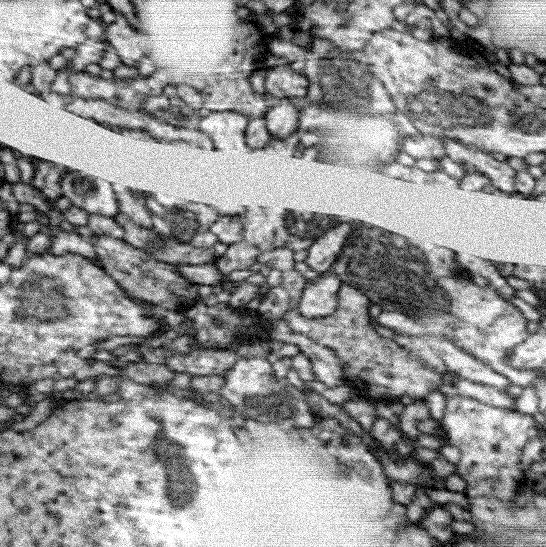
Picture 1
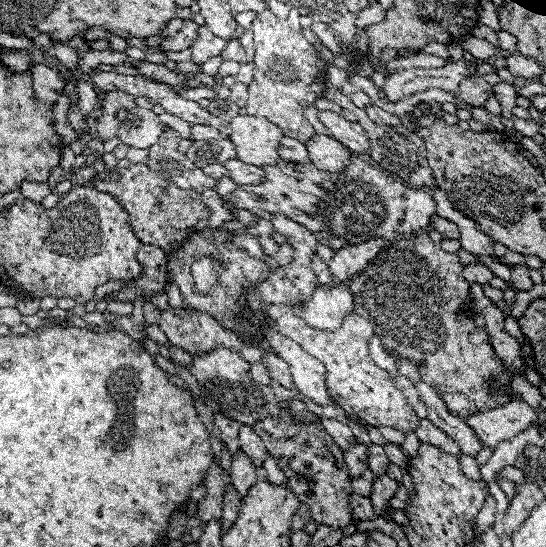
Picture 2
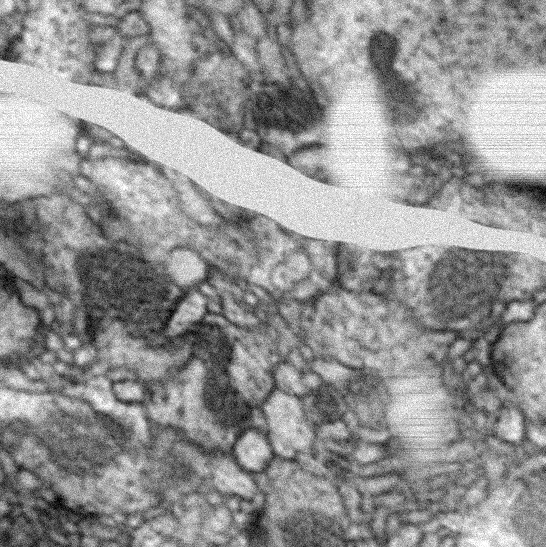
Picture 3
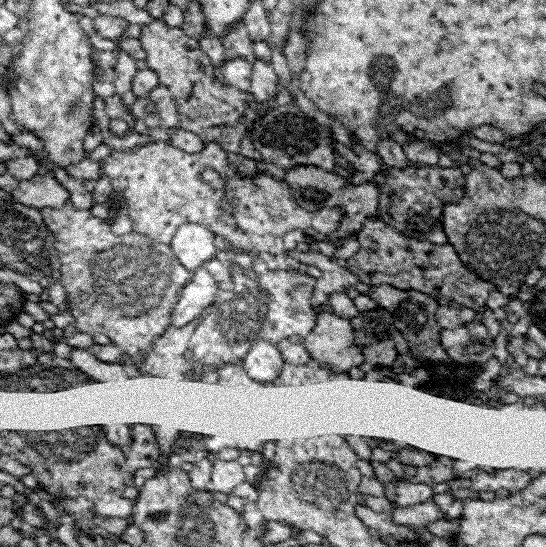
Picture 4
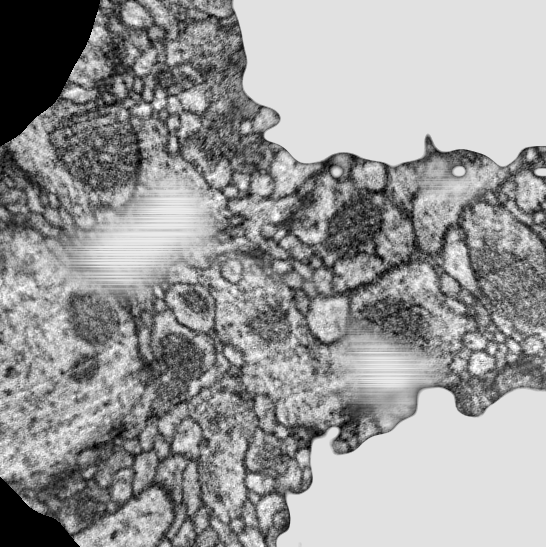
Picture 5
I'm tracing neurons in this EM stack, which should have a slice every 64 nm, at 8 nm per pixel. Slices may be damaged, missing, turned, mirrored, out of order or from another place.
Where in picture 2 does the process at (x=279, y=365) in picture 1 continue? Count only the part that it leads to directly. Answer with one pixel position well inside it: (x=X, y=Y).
(x=258, y=372)

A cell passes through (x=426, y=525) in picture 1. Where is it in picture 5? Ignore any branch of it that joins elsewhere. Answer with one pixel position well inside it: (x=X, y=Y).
(x=251, y=538)

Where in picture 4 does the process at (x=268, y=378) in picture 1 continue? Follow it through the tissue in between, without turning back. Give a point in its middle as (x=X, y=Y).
(x=287, y=136)

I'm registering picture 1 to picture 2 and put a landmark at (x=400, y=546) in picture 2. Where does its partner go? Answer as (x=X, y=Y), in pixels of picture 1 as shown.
(x=452, y=514)

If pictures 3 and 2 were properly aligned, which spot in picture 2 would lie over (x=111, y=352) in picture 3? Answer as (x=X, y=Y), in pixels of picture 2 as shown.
(x=456, y=269)

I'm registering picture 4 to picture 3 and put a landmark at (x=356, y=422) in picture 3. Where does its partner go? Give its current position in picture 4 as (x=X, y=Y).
(x=404, y=341)

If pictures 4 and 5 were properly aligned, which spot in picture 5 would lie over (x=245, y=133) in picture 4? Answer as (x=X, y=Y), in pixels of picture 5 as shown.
(x=219, y=378)

